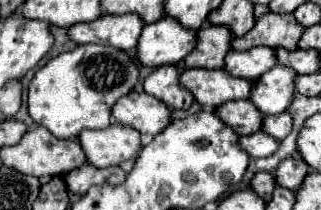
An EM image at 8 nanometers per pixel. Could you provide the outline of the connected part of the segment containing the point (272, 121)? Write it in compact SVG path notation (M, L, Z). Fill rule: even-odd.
M282 112L278 116L266 116L262 130L278 140L284 140L292 130L292 116L288 112Z

